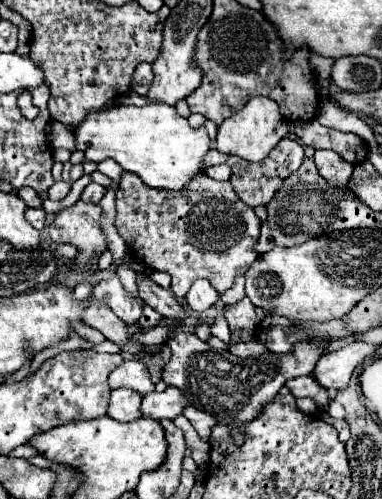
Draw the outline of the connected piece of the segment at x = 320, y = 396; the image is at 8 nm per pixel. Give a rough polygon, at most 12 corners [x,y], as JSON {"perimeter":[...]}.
{"perimeter":[[312,375],[288,379],[294,397],[326,405],[330,393]]}

